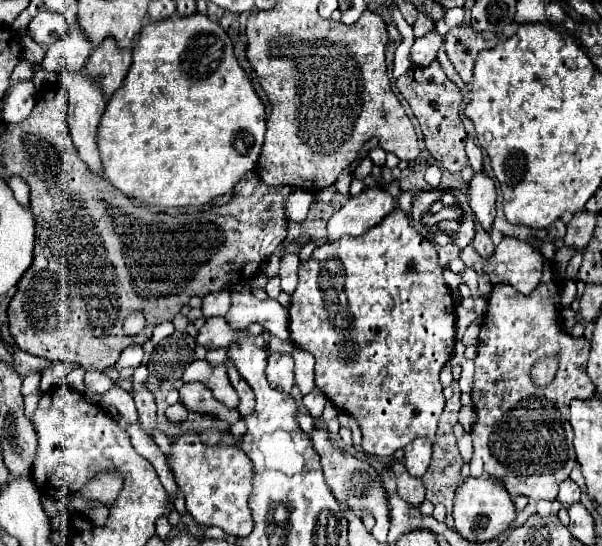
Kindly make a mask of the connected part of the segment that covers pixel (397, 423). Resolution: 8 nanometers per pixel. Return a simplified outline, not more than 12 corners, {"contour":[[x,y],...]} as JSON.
{"contour":[[394,208],[298,270],[290,338],[390,456],[438,440],[456,302]]}

